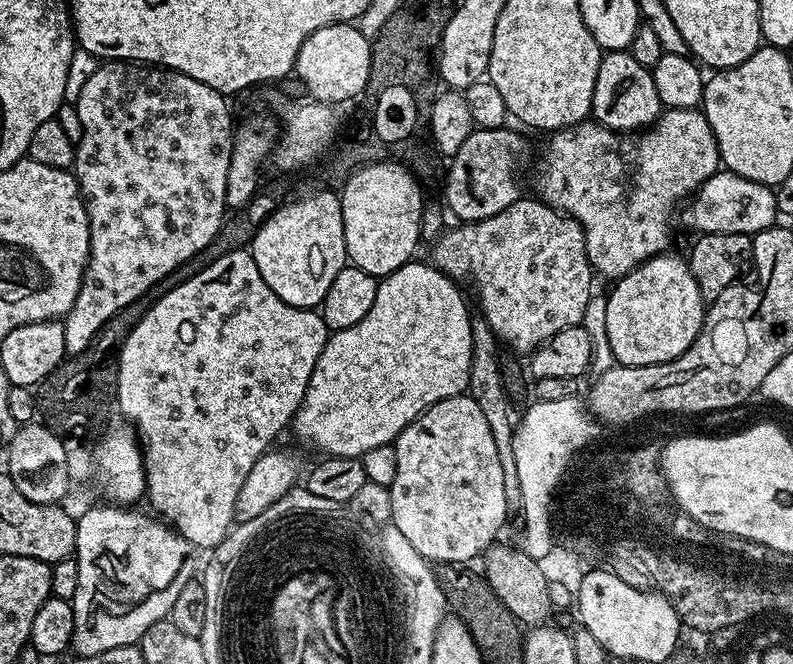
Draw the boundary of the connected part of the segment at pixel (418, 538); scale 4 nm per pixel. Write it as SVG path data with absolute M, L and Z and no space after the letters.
M461 394L459 396L451 396L445 400L439 400L437 404L431 404L429 408L417 416L400 431L400 435L395 441L396 453L398 454L398 475L394 477L391 486L392 494L392 519L395 531L402 534L402 538L406 538L406 542L410 542L410 546L414 546L414 550L418 550L418 554L423 556L429 562L439 562L440 564L458 564L467 565L468 560L479 557L492 547L496 536L500 532L500 527L504 524L504 519L509 519L510 513L506 506L505 487L503 485L502 465L498 460L498 449L494 444L494 437L490 432L490 425L486 422L485 415L479 410L479 406L472 396L469 394Z

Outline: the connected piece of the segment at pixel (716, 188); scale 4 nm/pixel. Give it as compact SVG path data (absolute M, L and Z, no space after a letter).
M717 170L698 191L687 201L686 206L681 207L678 212L678 220L684 224L689 224L692 228L697 228L697 233L717 232L718 234L746 234L755 236L756 233L773 227L776 220L776 196L771 187L766 184L759 184L750 178L742 178L738 174L727 170Z

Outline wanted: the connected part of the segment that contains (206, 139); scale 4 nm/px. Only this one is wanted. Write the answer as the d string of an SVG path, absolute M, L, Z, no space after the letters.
M104 62L90 74L86 86L82 86L82 94L75 100L78 118L82 118L82 138L76 145L76 162L74 171L80 193L86 206L86 214L90 222L90 254L88 265L82 278L82 286L78 296L74 298L74 306L70 306L68 313L62 317L64 325L64 351L69 357L82 354L86 346L94 337L99 335L101 329L107 325L114 314L118 314L135 300L143 300L148 291L159 280L167 281L179 264L185 264L191 256L198 254L215 238L218 230L224 225L226 219L226 176L231 164L231 150L233 145L234 120L228 113L228 104L223 95L215 92L210 86L198 82L181 72L173 72L159 66L145 66L139 62Z

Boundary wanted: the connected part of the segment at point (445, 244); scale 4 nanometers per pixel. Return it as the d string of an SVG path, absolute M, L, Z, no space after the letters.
M521 198L510 205L506 210L502 210L502 214L494 214L494 218L486 218L485 220L473 220L471 222L461 223L460 228L449 227L439 240L435 241L436 248L430 256L431 263L435 264L441 272L452 277L457 282L464 282L469 276L472 284L476 287L476 300L480 303L478 312L484 316L486 322L489 323L490 330L495 334L496 339L501 345L507 346L517 354L531 354L536 351L540 345L545 344L547 340L554 334L558 334L567 328L575 328L583 322L583 315L586 311L587 303L593 296L594 287L592 287L592 276L594 277L594 269L592 263L588 261L586 254L586 238L582 226L574 217L560 211L559 208L552 208L549 204L544 203L539 198Z

